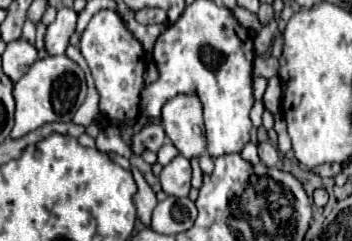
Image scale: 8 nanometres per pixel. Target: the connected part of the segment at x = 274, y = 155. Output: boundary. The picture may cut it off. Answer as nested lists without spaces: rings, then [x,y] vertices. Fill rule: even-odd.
[[[265,140],[265,142],[259,142],[259,158],[261,158],[261,162],[265,164],[265,166],[275,166],[277,164],[277,160],[279,160],[279,152],[277,152],[277,148],[269,142],[269,140]]]

